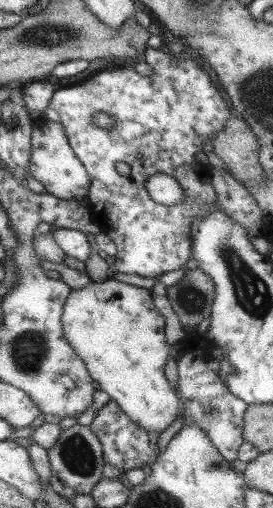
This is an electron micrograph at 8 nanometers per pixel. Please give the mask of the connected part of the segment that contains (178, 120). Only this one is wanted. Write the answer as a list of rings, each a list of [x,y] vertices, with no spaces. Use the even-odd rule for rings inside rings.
[[[148,47],[143,52],[141,59],[150,66],[150,70],[152,70],[150,75],[141,76],[136,73],[133,68],[125,68],[119,63],[108,68],[103,68],[90,79],[81,82],[81,84],[69,87],[59,87],[56,89],[52,93],[48,106],[44,109],[43,115],[48,122],[57,122],[62,125],[69,147],[73,150],[76,158],[80,161],[80,164],[82,164],[83,169],[86,171],[88,179],[90,179],[90,186],[87,187],[87,193],[85,194],[85,197],[88,200],[87,209],[90,212],[90,220],[96,226],[99,226],[101,232],[106,234],[116,246],[116,254],[114,255],[112,270],[120,272],[120,274],[138,274],[138,276],[146,276],[146,278],[156,278],[159,274],[164,274],[164,272],[172,272],[173,270],[183,268],[185,264],[191,260],[191,224],[197,216],[204,216],[217,207],[217,198],[213,187],[210,185],[210,168],[202,161],[201,150],[202,146],[207,141],[212,141],[213,138],[221,132],[225,122],[231,117],[231,114],[230,110],[226,107],[220,92],[214,87],[208,74],[200,68],[200,64],[196,62],[195,57],[190,57],[186,54],[181,56],[170,56],[164,47],[156,50]],[[97,112],[103,112],[113,120],[112,126],[109,129],[101,129],[100,127],[95,127],[93,125],[93,114],[96,114]],[[118,162],[124,162],[124,164],[130,168],[130,174],[128,174],[128,176],[120,176],[120,174],[118,174],[114,167]],[[156,173],[171,176],[171,178],[180,186],[180,189],[183,192],[183,199],[179,203],[174,203],[172,206],[164,206],[152,202],[152,199],[146,192],[145,183],[149,177]]]

